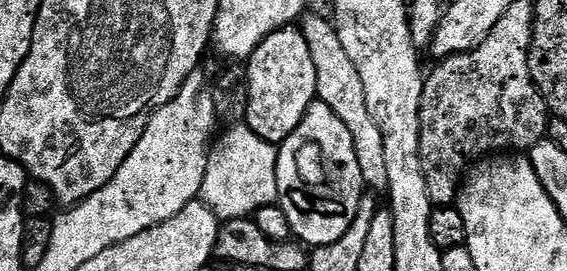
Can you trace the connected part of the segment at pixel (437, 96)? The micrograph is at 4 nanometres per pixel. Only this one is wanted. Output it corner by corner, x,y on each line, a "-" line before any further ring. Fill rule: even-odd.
461,52
439,62
431,77
428,75
423,81
419,107
419,146
423,151
423,172
427,175
427,192
431,197
439,202
456,199
461,177
472,163
471,152
475,152
475,148
483,148
488,154
496,150
529,150
547,136
549,109
519,104
519,100
527,100
527,96
531,96
531,92
527,92
527,80
519,80
519,88
499,88
499,84
491,80
491,60
483,60
483,52

